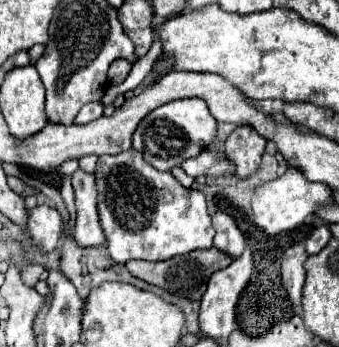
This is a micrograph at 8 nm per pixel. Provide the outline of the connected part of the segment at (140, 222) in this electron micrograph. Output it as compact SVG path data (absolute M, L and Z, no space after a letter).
M130 148L120 154L100 156L96 164L96 186L98 186L98 212L102 218L102 228L108 238L108 254L114 262L126 264L128 260L168 260L178 254L188 254L198 248L212 248L214 228L210 214L206 210L204 194L192 188L180 186L180 182L170 172L160 172L150 166L138 150Z

